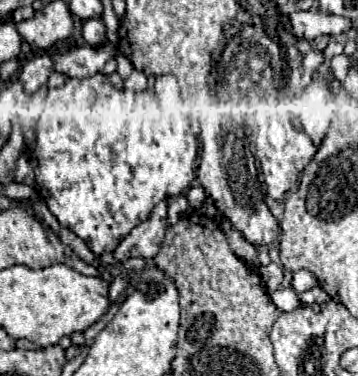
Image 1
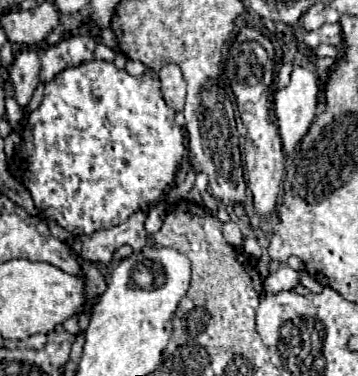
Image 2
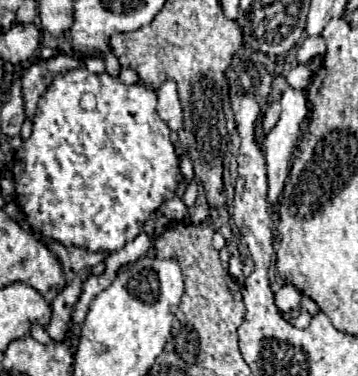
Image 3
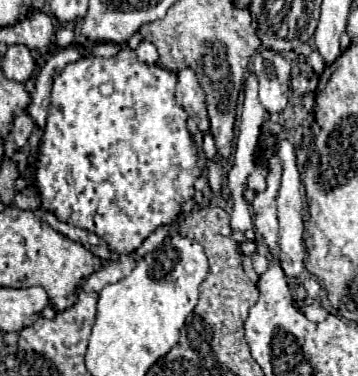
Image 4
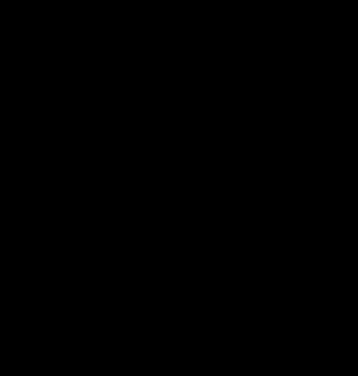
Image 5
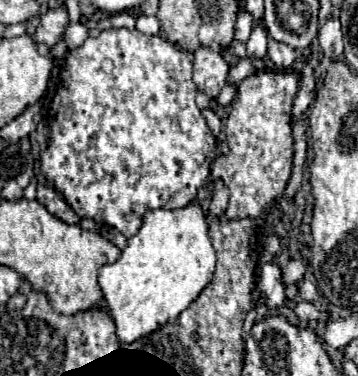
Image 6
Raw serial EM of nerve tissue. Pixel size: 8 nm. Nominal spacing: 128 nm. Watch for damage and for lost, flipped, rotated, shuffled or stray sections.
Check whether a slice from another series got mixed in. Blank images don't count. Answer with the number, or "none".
none

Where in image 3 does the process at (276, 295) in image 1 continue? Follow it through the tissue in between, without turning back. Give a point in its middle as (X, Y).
(288, 298)

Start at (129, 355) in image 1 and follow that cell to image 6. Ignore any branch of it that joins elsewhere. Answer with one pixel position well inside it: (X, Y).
(163, 270)

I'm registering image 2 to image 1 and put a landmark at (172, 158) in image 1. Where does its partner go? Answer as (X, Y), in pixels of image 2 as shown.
(158, 149)

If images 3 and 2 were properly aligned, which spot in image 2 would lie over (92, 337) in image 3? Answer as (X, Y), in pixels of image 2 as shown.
(104, 319)

